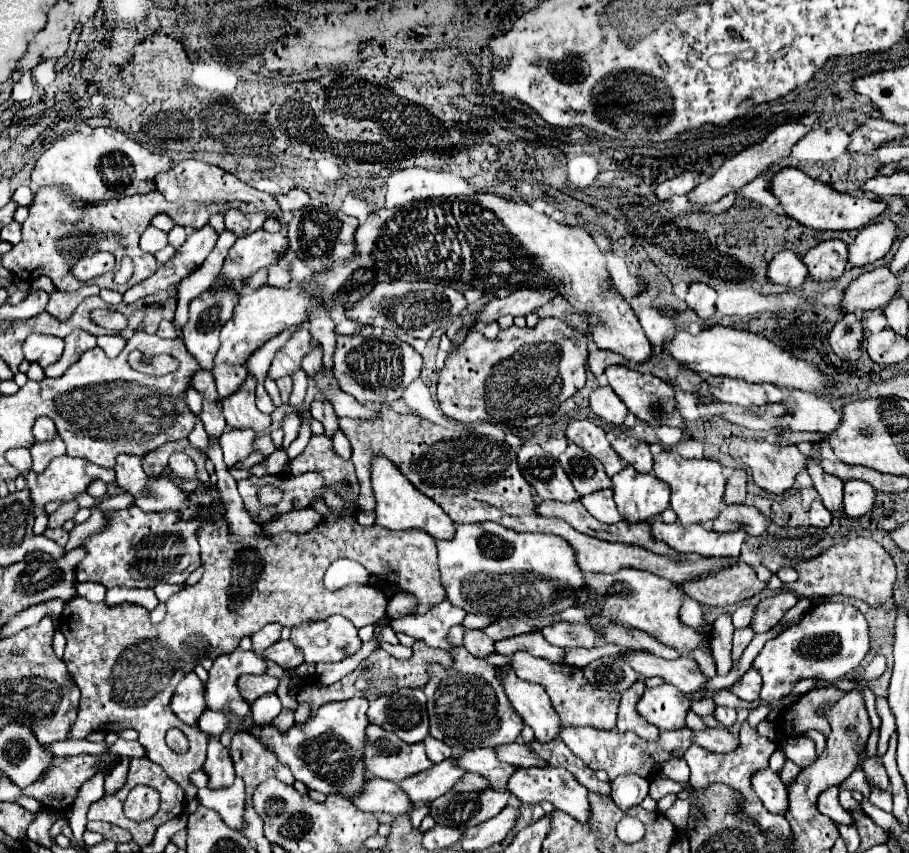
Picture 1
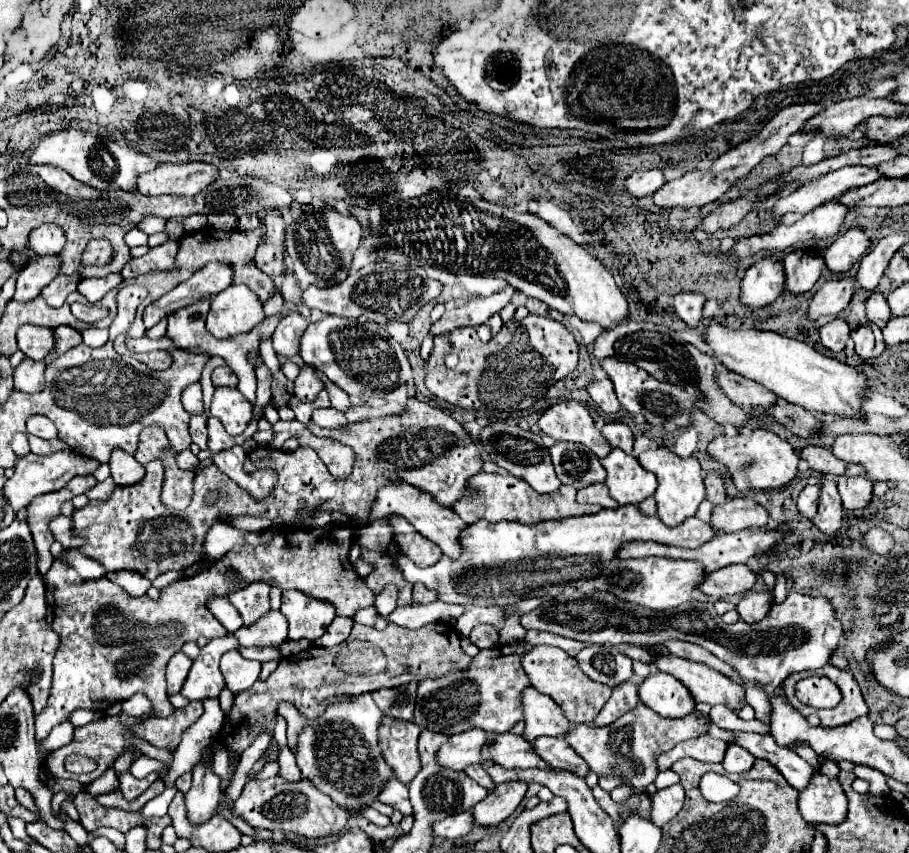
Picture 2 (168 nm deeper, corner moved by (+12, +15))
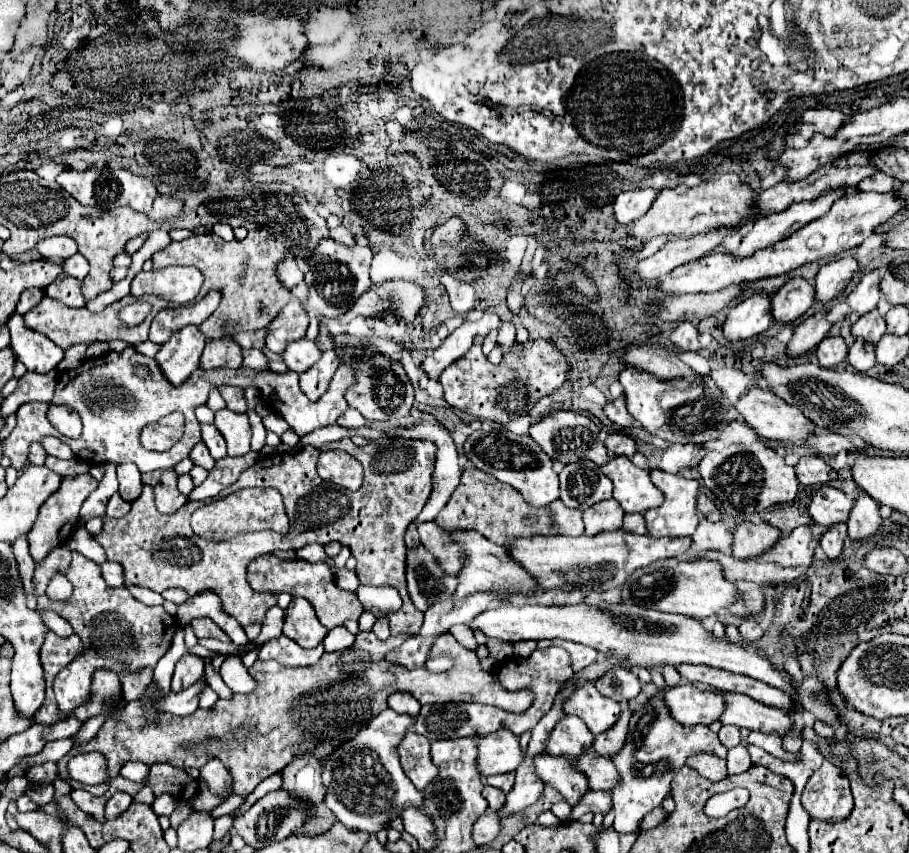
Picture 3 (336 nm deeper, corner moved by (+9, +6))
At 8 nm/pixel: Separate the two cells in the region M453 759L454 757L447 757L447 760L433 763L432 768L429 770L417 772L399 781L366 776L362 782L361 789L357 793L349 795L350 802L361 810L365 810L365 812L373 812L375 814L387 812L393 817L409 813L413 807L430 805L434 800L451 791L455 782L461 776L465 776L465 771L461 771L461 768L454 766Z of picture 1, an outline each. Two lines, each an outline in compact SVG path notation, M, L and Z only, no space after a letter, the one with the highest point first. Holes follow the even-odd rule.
M447 757L447 760L433 763L429 770L395 781L395 784L405 792L413 807L430 805L434 800L451 791L455 782L461 776L465 776L465 771L454 766L453 759L454 757Z
M366 776L361 789L349 795L350 802L365 812L381 812L393 817L411 812L413 805L393 780Z

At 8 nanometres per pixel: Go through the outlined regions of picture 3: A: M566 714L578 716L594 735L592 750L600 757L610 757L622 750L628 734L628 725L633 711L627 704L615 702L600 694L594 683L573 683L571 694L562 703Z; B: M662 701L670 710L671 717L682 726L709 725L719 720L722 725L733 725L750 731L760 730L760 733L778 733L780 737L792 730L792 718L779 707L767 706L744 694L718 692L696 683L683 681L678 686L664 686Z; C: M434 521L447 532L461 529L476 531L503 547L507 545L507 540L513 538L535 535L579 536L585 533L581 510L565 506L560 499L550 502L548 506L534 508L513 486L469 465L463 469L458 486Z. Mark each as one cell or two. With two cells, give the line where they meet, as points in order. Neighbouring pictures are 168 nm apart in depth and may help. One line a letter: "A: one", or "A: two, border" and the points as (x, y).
A: two, border (621, 704), (617, 720), (608, 729), (594, 735)
B: two, border (719, 692), (723, 699), (723, 706), (718, 719)
C: one

